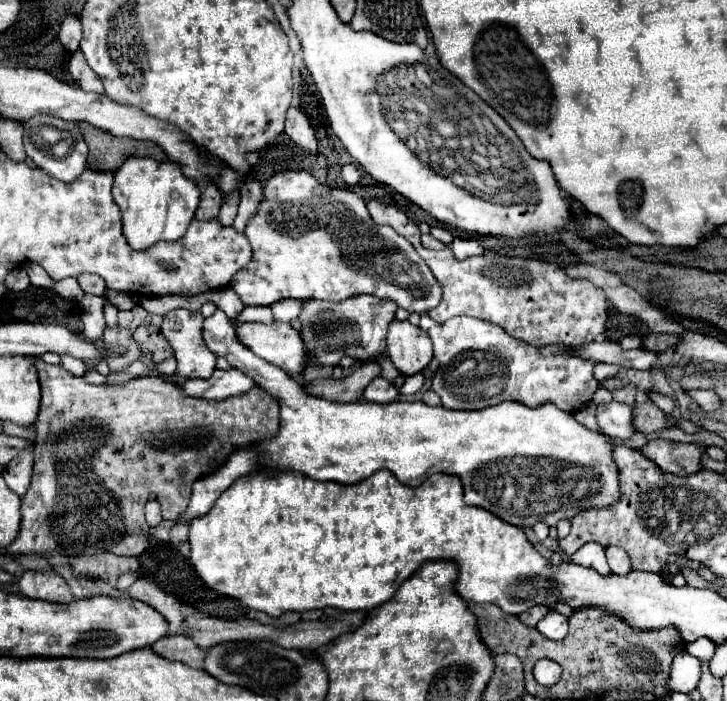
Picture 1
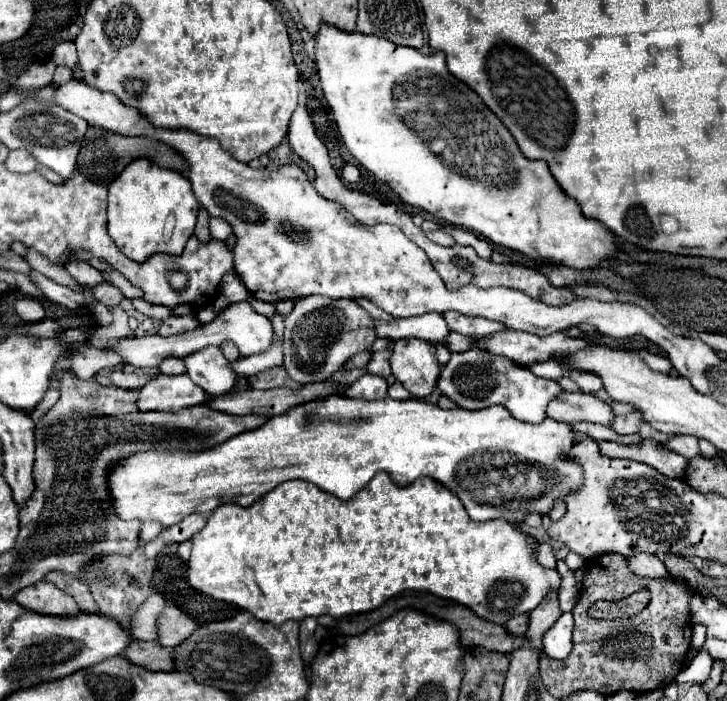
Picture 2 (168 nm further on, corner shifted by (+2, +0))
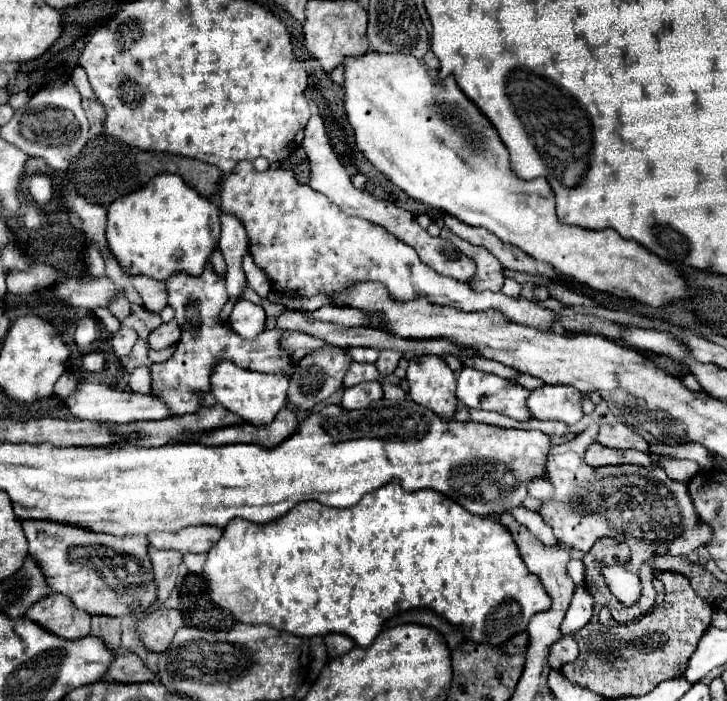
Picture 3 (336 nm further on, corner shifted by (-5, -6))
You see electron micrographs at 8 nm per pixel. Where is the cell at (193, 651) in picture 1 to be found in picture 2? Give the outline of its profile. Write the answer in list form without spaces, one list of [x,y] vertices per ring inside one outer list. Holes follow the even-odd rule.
[[[131,640],[131,644],[123,650],[123,654],[131,664],[147,668],[151,672],[169,672],[171,670],[169,648],[159,646],[159,642]]]

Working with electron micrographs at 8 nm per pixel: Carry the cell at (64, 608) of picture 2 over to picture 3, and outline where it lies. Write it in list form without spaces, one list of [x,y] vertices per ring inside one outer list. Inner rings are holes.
[[[48,594],[46,598],[30,606],[24,616],[66,640],[76,640],[90,632],[90,614],[78,610],[66,598],[66,594]]]

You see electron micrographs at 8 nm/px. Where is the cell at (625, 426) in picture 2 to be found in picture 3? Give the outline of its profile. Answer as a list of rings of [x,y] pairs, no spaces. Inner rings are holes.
[[[614,422],[614,424],[602,424],[598,432],[598,442],[610,448],[634,448],[648,452],[646,440],[630,426]]]

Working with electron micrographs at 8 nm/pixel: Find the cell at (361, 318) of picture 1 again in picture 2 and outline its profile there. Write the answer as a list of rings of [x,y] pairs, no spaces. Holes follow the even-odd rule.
[[[327,296],[299,298],[291,314],[285,318],[285,370],[297,384],[325,382],[331,374],[357,352],[369,350],[375,330],[371,328],[371,316],[349,298],[331,300]]]

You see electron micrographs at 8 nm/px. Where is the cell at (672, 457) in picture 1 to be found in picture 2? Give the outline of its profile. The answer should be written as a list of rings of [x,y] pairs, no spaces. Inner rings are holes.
[[[603,440],[597,444],[599,444],[599,452],[607,458],[631,458],[635,462],[643,462],[657,468],[661,474],[669,478],[683,478],[685,474],[687,458],[669,452],[667,448],[663,448],[663,444],[657,444],[655,440],[643,440],[631,446],[619,442],[603,442]]]

